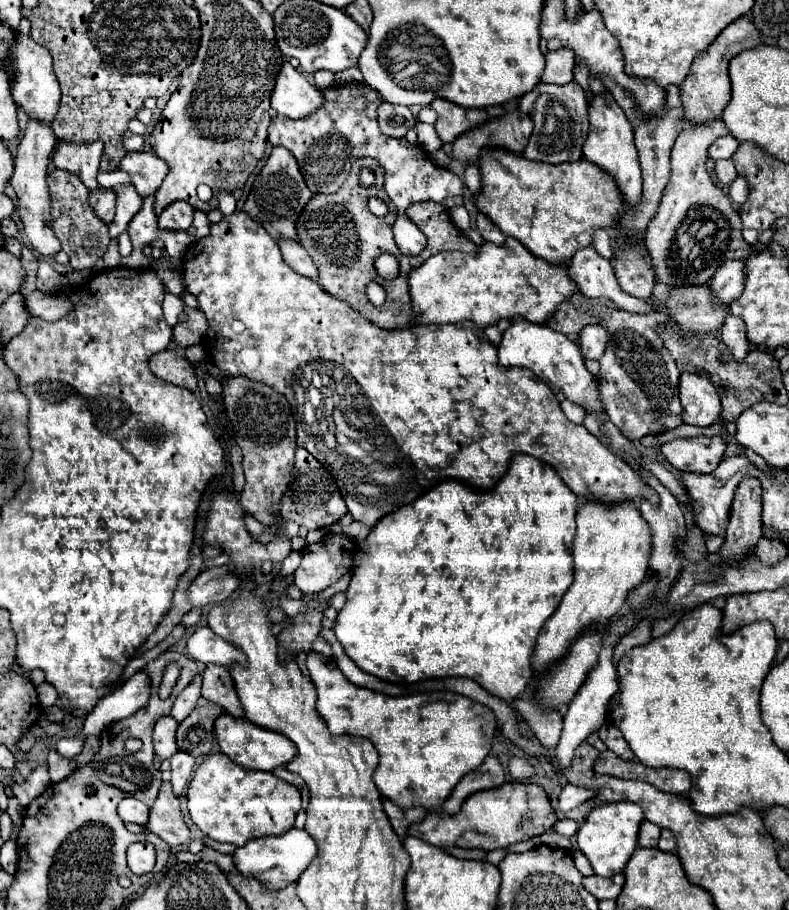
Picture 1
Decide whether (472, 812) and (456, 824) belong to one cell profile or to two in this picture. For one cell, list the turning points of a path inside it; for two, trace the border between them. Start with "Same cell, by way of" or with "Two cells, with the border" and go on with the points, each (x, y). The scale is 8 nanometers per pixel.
Same cell, by way of (469, 825)

